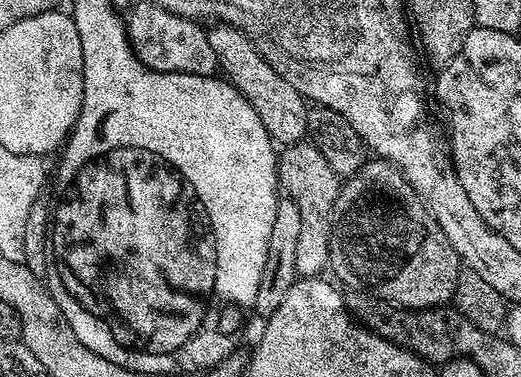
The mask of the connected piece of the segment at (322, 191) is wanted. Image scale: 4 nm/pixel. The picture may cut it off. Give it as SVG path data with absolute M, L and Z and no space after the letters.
M302 140L284 147L277 155L277 181L280 189L293 201L299 212L301 227L299 228L299 240L295 244L295 268L298 278L316 278L324 275L330 269L329 245L335 229L333 224L333 205L337 199L337 193L341 191L342 179L332 171L327 160L324 159L319 148L312 141Z

